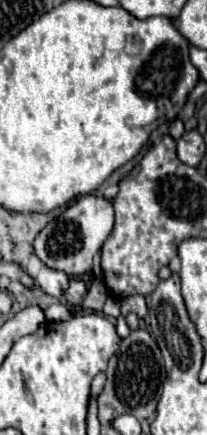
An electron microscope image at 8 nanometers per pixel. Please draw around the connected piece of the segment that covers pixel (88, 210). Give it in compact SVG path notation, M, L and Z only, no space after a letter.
M87 194L75 200L65 212L53 218L35 238L35 254L55 270L63 270L67 276L81 276L93 270L93 256L101 250L103 242L113 230L115 208L113 200Z

